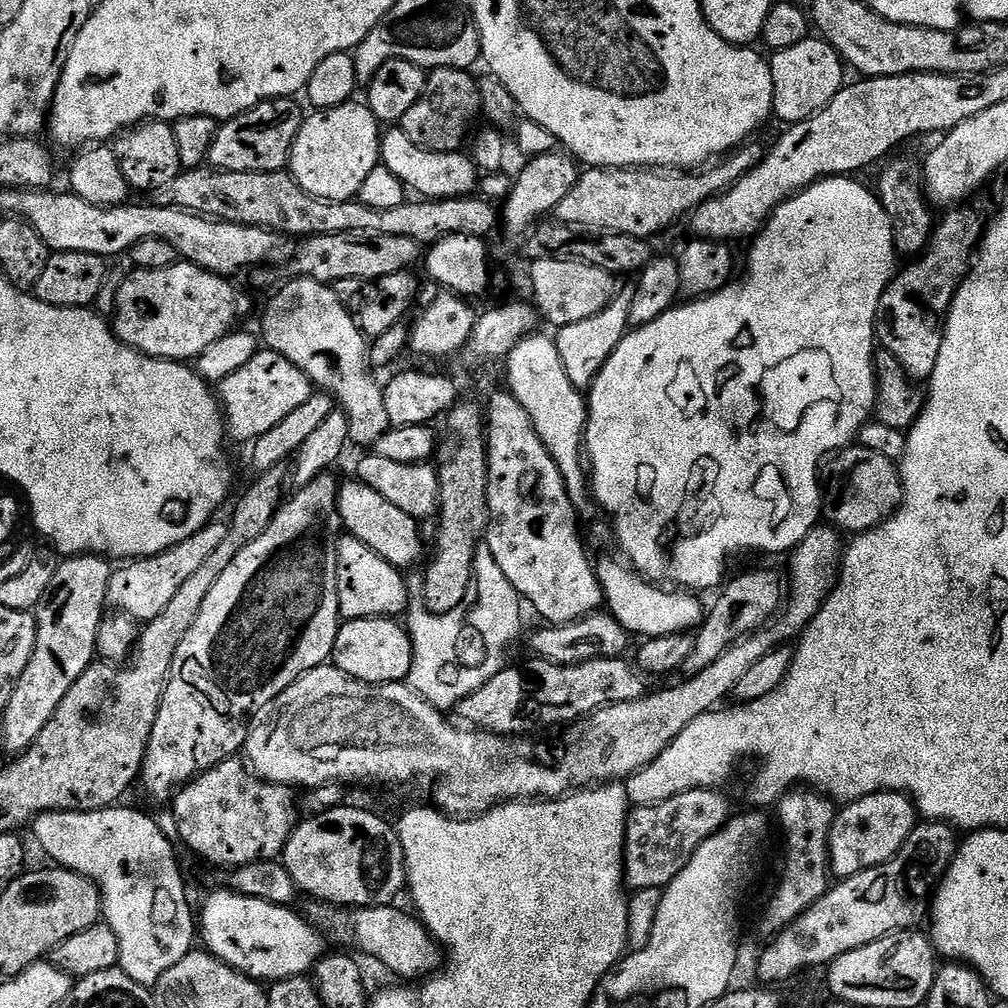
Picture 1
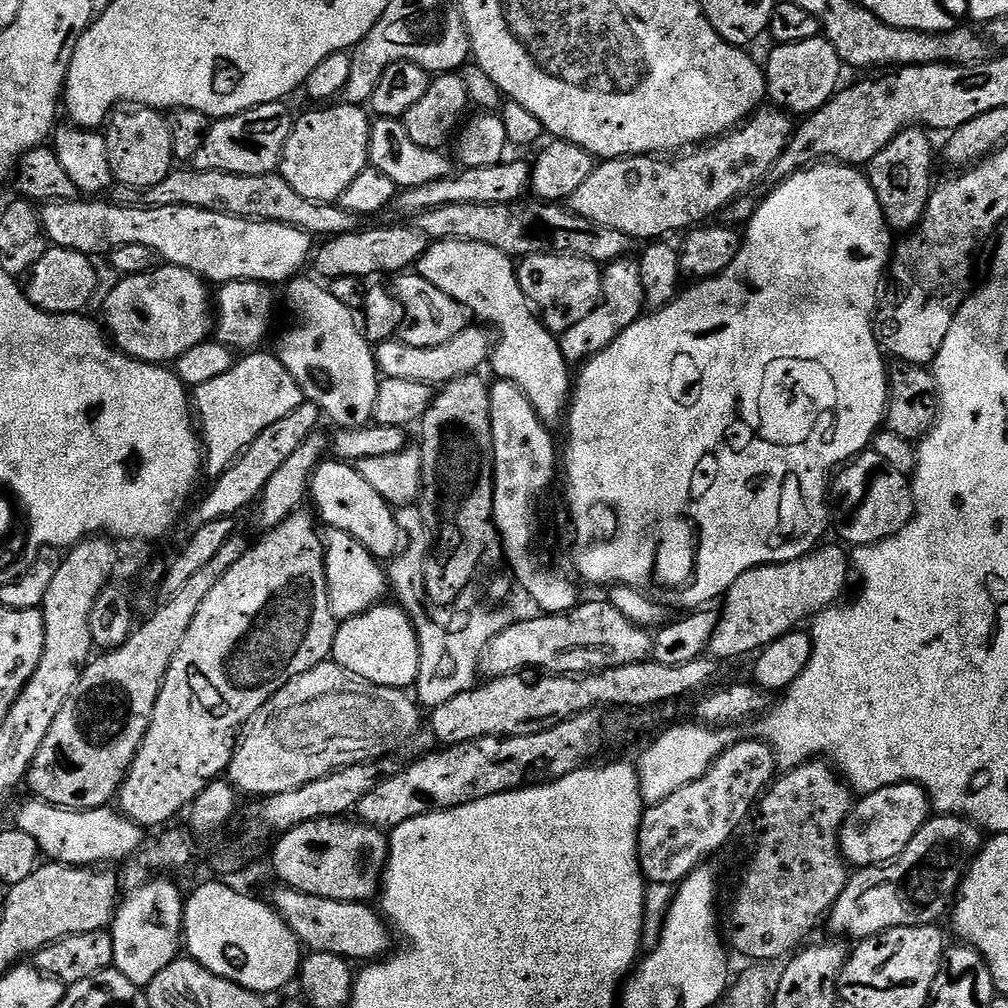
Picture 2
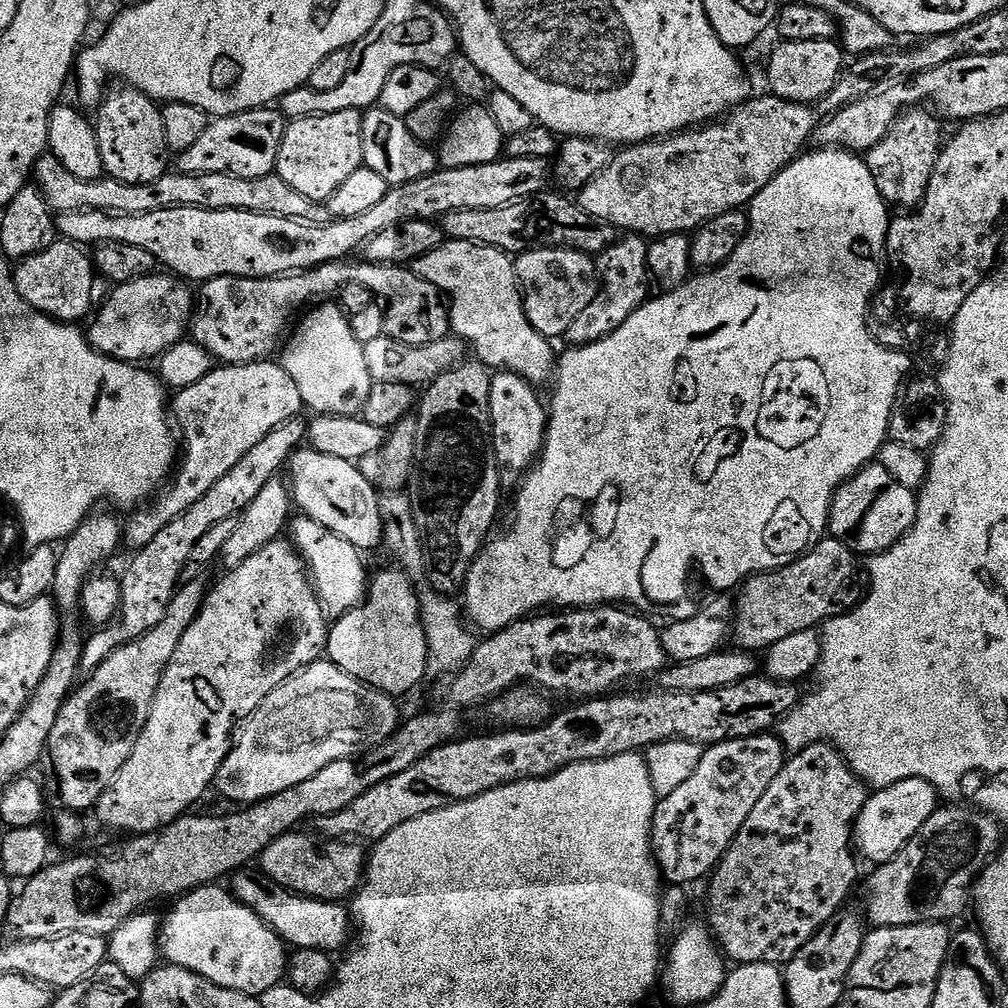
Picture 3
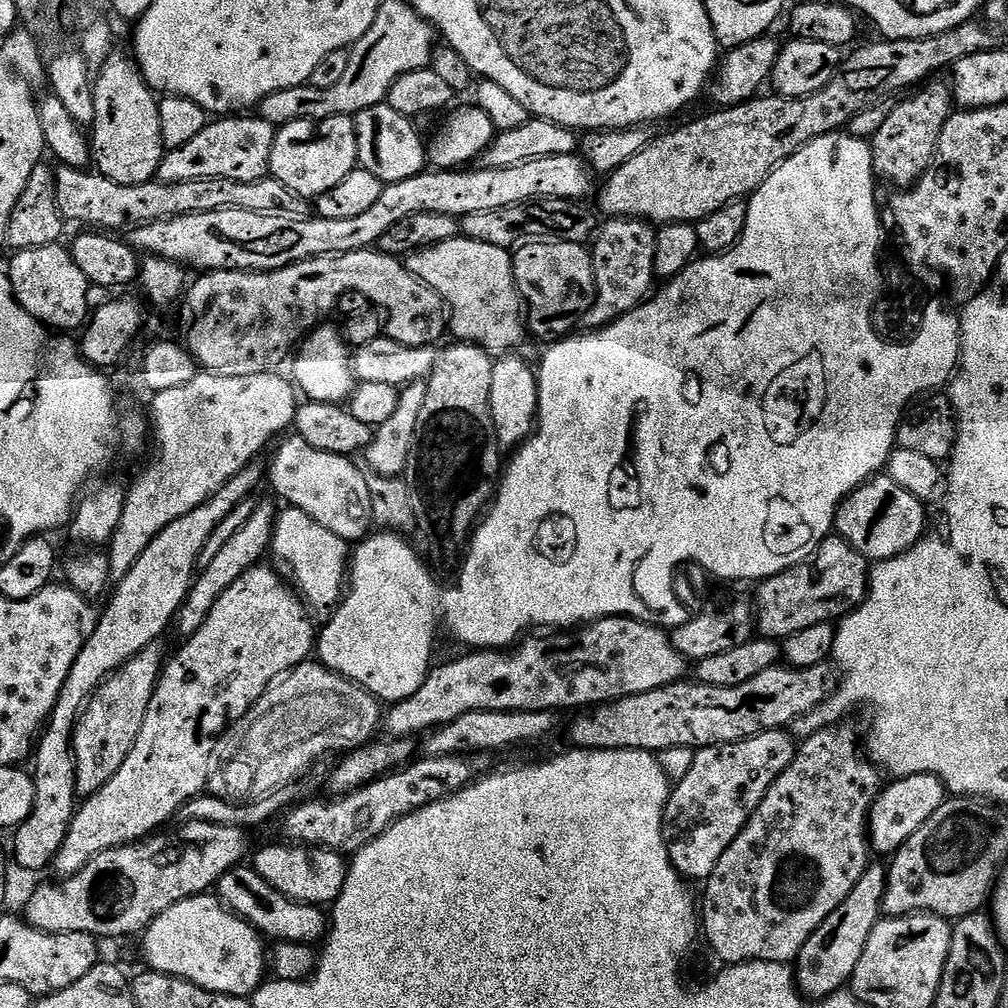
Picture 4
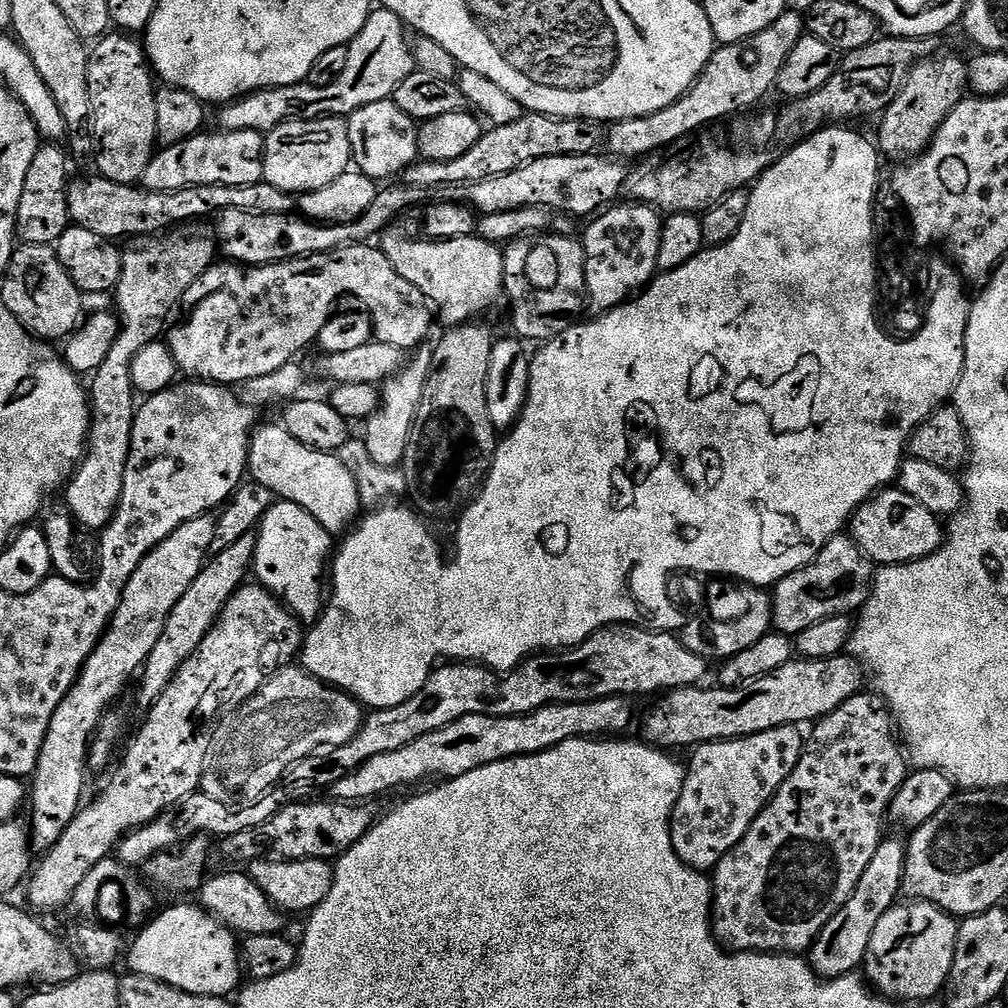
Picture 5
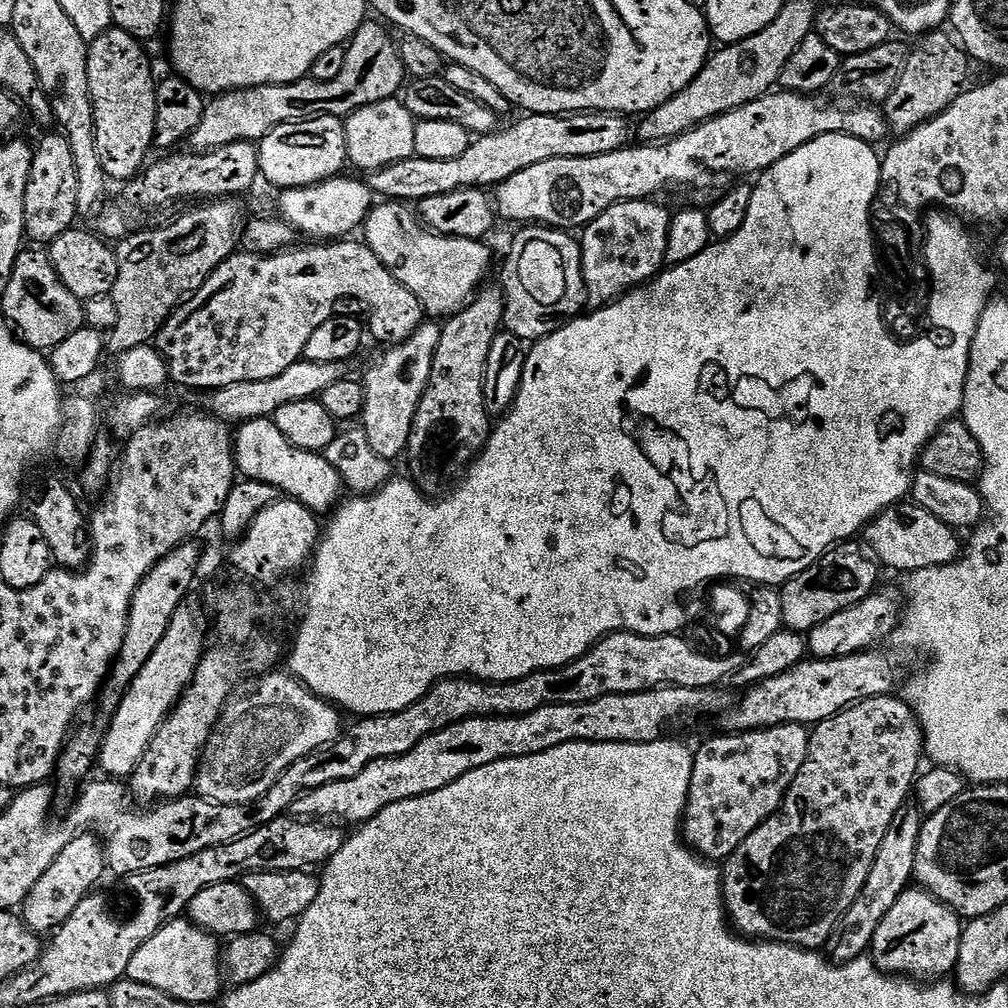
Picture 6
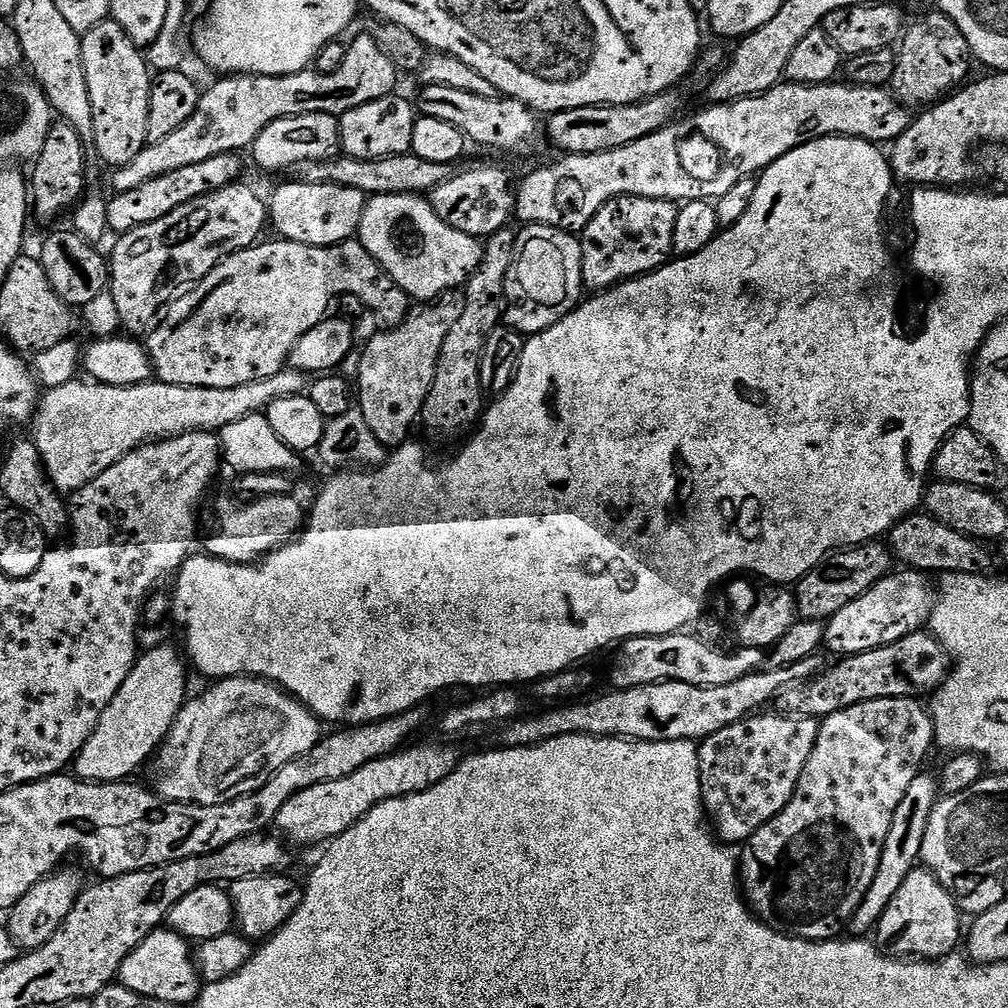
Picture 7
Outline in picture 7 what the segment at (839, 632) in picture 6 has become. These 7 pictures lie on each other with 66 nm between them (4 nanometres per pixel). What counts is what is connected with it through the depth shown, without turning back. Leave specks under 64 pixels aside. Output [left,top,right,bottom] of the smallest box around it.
[823,570,934,658]

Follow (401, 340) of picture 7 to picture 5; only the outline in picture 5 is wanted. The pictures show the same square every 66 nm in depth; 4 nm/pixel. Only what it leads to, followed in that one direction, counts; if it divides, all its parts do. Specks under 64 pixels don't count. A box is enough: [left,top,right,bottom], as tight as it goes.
[362,347,432,468]

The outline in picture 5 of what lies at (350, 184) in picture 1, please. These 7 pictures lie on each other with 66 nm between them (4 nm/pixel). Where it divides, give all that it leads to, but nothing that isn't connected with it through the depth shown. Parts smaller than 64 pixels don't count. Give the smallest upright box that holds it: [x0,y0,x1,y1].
[263,116,352,194]

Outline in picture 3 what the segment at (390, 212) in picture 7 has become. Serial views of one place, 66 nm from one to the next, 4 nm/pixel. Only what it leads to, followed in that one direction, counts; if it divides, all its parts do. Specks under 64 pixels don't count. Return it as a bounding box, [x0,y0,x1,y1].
[410,240,558,386]

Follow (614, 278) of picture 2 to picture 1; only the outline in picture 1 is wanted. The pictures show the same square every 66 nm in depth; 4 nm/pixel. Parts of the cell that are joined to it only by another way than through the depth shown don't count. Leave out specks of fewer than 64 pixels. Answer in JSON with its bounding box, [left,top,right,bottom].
[554,291,634,389]

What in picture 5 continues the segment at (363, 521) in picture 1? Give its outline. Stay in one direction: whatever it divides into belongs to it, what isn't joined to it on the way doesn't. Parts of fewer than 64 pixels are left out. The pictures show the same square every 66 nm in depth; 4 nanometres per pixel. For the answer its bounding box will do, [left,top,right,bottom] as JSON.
[247,423,362,533]

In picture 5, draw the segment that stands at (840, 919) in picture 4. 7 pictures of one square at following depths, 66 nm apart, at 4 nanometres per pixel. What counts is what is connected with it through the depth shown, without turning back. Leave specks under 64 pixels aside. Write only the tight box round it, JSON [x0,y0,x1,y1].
[809,838,907,980]

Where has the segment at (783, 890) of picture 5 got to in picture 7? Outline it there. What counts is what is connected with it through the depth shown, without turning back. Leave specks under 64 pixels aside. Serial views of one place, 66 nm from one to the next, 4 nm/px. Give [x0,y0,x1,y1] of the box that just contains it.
[738,696,936,940]

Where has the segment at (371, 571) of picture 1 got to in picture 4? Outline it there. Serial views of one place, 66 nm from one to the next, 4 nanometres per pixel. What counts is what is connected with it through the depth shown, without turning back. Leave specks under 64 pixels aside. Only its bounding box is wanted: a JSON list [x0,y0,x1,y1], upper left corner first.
[270,506,350,614]

